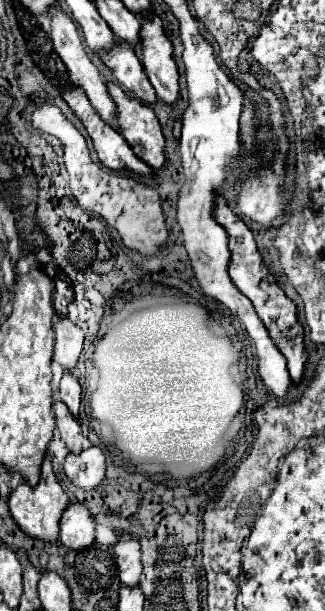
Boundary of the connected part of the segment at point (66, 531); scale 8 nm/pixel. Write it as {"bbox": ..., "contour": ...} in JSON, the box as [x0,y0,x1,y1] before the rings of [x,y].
{"bbox":[59,504,95,550],"contour":[[[71,504],[63,512],[59,542],[69,550],[83,550],[95,542],[95,520],[83,504]]]}

